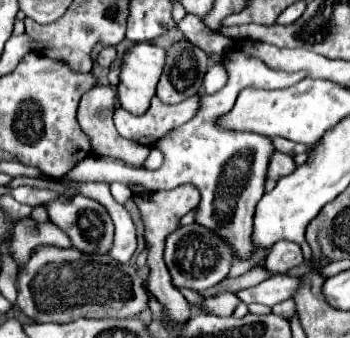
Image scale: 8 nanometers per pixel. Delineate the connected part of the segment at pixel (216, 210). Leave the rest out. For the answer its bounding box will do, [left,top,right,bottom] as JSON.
[49,48,305,260]

